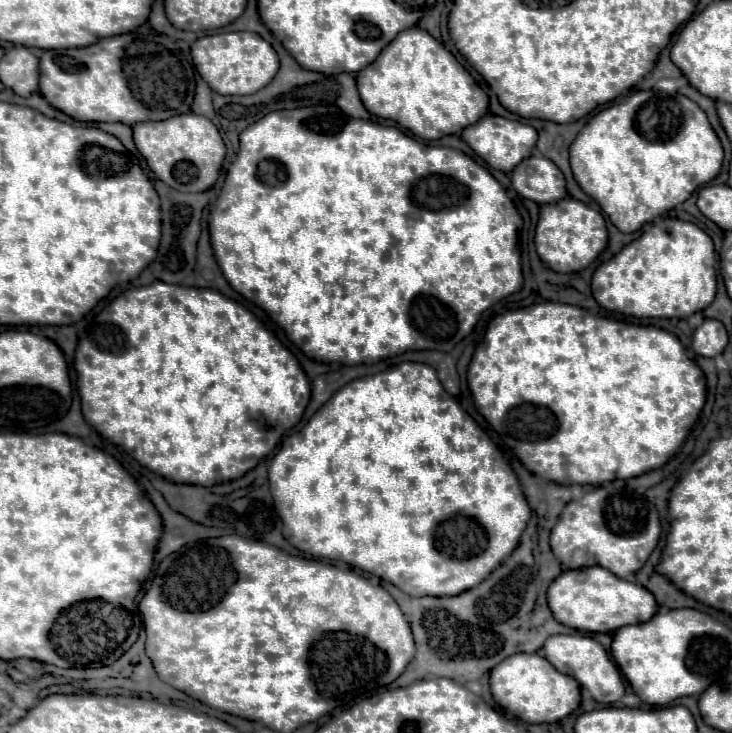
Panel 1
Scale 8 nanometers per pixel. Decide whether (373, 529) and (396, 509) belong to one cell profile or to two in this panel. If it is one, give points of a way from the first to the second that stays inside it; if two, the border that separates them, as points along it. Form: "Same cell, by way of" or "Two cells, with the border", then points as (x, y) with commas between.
Same cell, by way of (384, 517)

